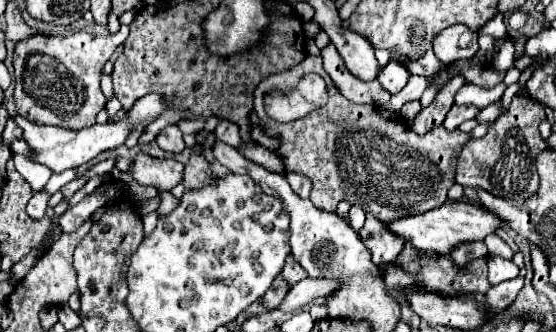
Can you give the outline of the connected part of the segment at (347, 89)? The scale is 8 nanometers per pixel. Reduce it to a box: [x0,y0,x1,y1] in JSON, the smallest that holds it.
[322,44,392,106]

